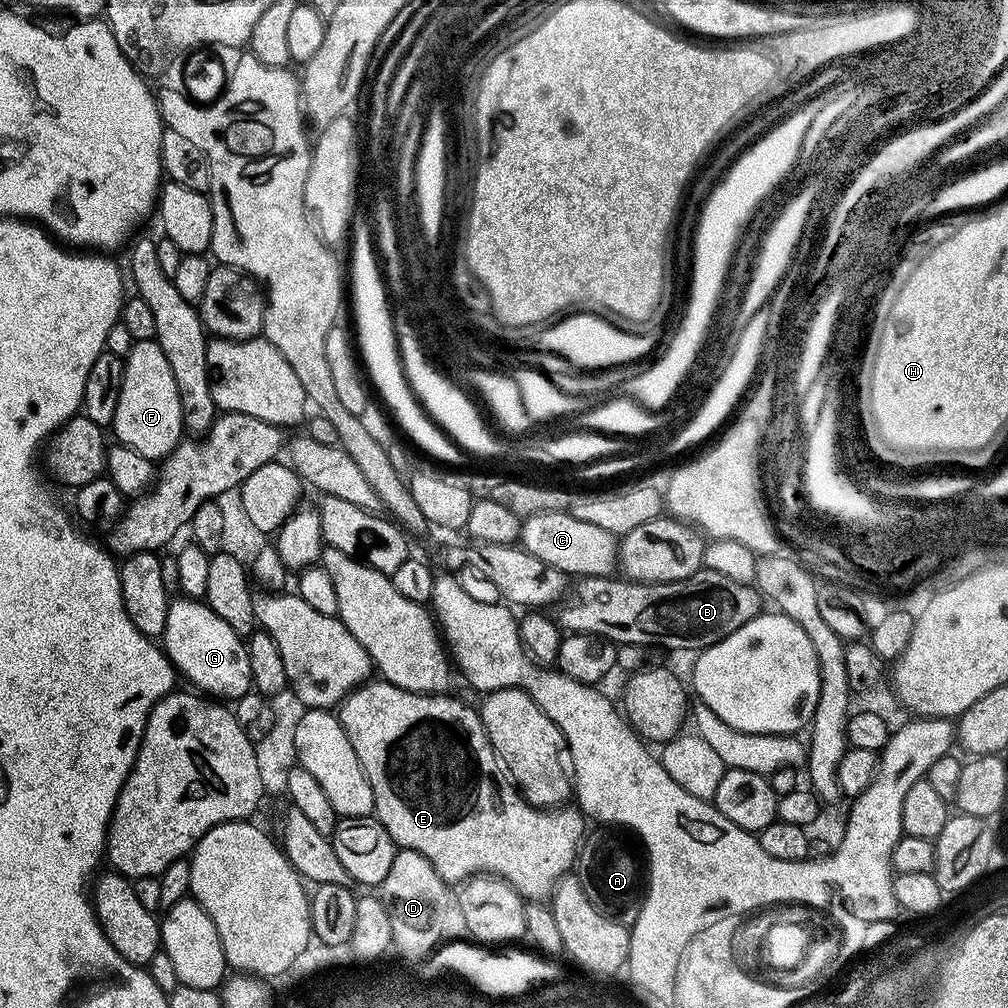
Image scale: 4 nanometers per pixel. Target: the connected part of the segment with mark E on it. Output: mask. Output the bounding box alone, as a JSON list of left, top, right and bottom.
[338,678,586,902]

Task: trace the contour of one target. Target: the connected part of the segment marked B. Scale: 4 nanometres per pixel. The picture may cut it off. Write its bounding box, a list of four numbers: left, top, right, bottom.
[554,568,762,652]

